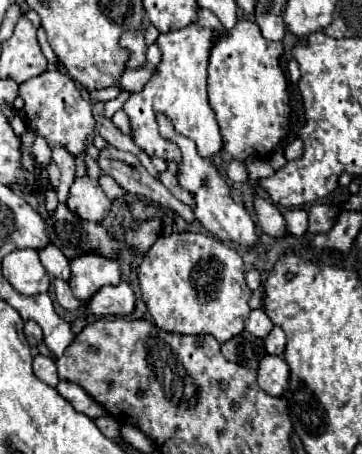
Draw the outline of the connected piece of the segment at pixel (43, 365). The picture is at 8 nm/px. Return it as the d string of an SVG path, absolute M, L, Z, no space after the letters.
M36 355L32 367L34 367L34 375L36 375L40 381L44 381L46 385L58 385L60 379L58 379L58 373L56 373L56 363L54 363L54 359L44 357L44 355Z

